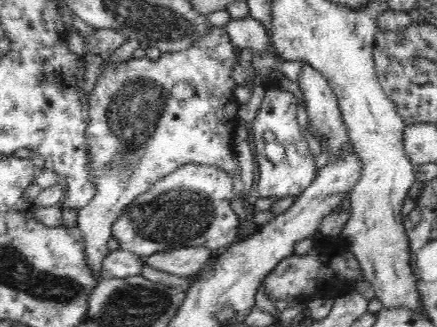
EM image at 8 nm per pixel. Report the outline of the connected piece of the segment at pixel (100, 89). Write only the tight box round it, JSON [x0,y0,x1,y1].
[77,27,241,279]

